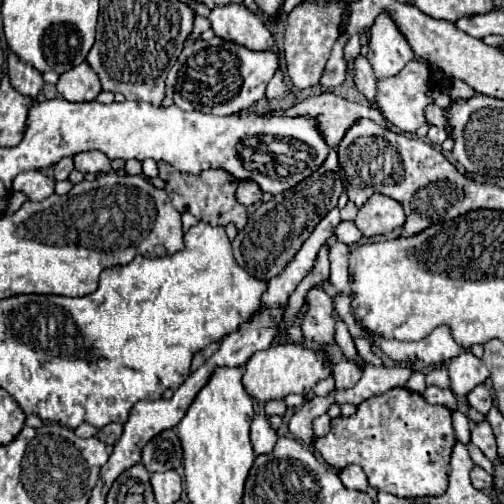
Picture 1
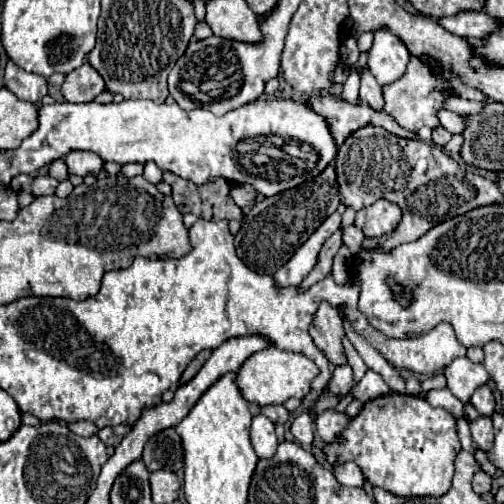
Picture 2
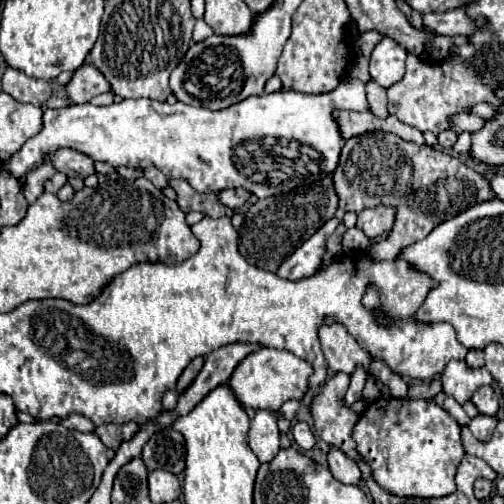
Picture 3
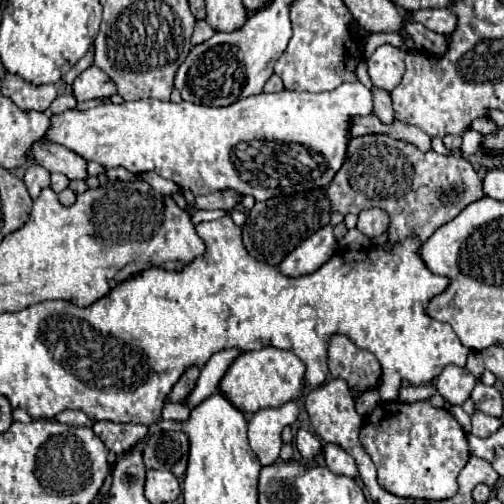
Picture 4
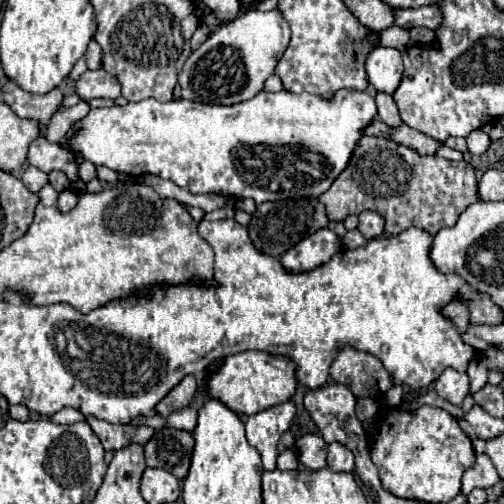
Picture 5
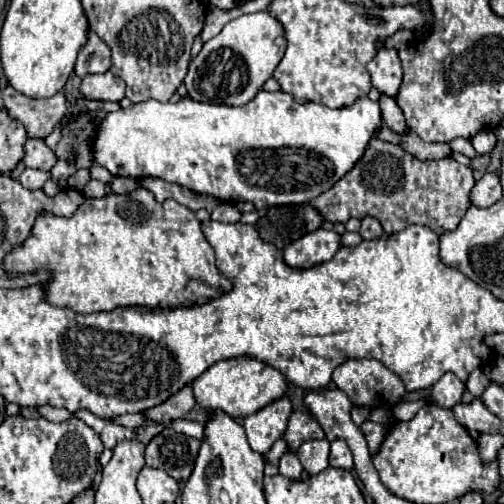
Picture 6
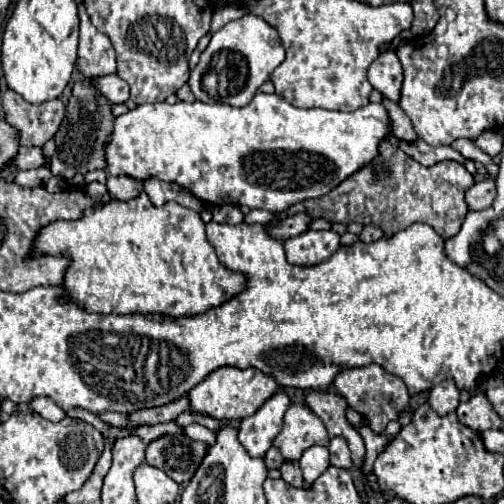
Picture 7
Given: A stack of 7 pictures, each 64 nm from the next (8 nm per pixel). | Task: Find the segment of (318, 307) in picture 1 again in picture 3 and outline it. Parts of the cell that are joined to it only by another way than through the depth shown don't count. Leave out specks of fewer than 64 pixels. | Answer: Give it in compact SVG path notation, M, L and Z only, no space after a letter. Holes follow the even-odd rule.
M340 324L324 326L320 328L318 334L320 334L326 362L332 372L344 372L352 376L356 366L364 366L366 374L370 374L370 364L372 364L370 352L360 348L344 326Z

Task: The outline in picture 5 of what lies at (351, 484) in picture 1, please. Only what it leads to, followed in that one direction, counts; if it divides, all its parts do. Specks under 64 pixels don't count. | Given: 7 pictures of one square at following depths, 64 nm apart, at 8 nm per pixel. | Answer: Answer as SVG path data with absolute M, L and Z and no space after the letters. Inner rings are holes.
M332 442L328 446L328 468L334 472L352 472L354 470L352 452L344 444Z

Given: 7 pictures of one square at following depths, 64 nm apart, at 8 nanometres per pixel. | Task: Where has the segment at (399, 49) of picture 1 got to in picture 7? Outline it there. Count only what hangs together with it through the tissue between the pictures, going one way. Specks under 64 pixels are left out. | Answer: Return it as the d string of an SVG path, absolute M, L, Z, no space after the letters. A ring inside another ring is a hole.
M384 50L368 68L368 80L384 98L398 102L402 90L402 64L394 50Z

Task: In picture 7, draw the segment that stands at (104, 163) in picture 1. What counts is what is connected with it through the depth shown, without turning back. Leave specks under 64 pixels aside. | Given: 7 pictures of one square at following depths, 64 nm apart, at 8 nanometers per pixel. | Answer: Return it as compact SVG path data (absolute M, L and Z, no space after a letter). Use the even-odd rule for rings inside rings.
M20 146L16 158L10 160L10 166L18 168L18 170L40 168L40 166L44 166L44 164L46 164L46 160L44 160L42 148L24 148L24 146Z

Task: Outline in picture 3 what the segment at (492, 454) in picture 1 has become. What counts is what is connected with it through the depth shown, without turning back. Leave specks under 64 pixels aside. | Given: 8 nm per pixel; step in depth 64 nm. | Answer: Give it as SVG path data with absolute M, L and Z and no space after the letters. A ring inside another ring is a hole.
M478 414L478 416L472 418L472 422L470 422L470 430L472 430L472 434L474 434L476 438L480 438L480 440L488 440L488 438L492 436L496 424L498 424L498 420L496 420L494 416Z

